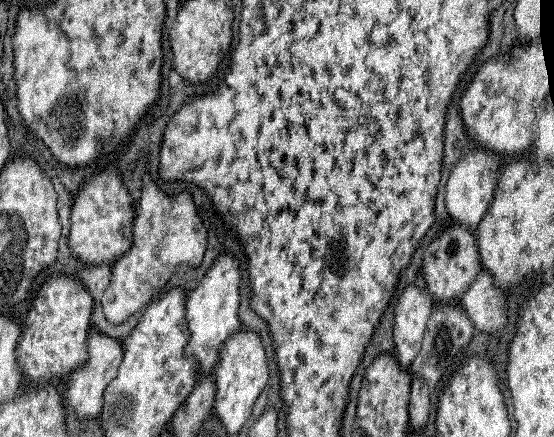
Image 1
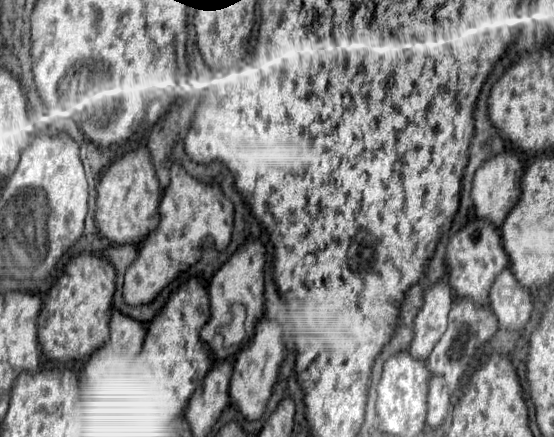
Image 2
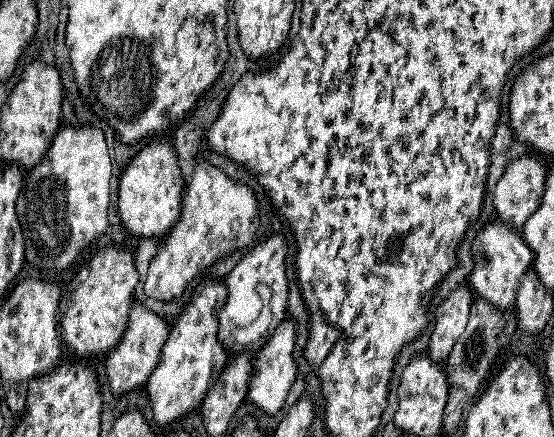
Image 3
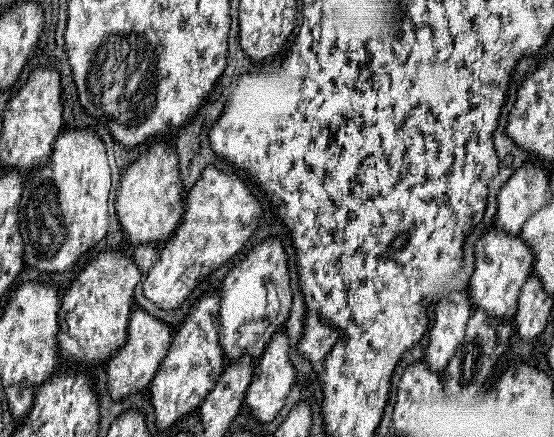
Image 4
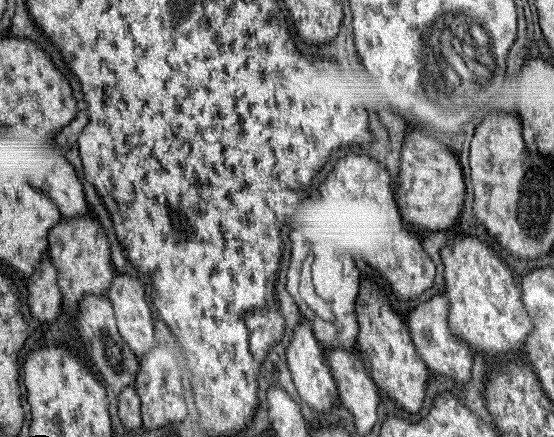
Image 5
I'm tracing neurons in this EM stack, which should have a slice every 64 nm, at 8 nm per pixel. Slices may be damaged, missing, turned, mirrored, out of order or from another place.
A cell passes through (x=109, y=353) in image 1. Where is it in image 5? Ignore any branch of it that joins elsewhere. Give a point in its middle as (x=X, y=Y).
(x=446, y=356)

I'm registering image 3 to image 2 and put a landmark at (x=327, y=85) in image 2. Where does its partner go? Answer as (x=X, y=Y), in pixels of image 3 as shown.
(x=352, y=77)

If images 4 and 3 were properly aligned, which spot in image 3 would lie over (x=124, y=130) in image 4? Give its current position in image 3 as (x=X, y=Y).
(x=124, y=130)

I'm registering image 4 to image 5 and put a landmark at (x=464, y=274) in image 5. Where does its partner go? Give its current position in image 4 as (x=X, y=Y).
(x=115, y=292)

